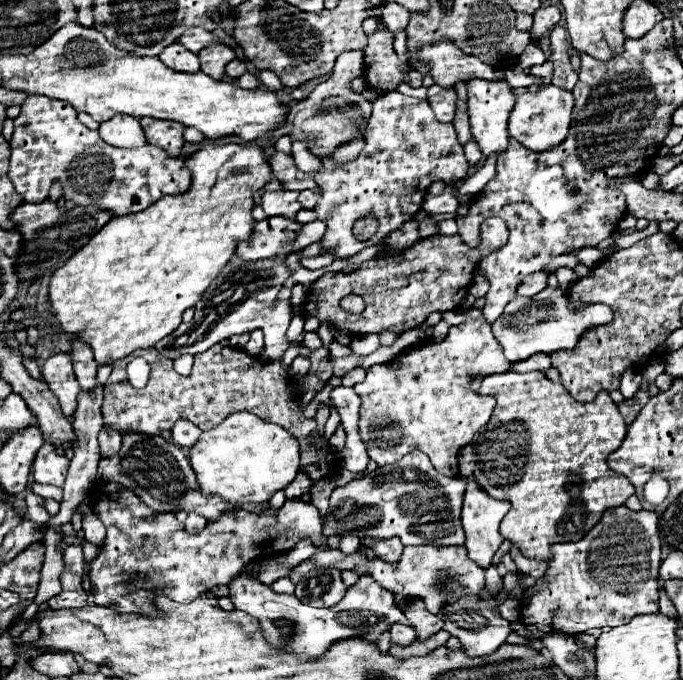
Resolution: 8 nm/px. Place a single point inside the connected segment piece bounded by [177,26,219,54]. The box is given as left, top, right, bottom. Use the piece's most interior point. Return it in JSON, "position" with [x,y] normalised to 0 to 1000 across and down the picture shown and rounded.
{"position":[284,59]}

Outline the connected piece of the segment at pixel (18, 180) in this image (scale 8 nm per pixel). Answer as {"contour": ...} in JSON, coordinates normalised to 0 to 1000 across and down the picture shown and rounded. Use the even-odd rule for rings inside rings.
{"contour":[[[42,141],[34,150],[16,203],[13,262],[37,297],[63,297],[75,271],[86,268],[98,297],[110,303],[148,303],[148,309],[180,318],[212,309],[242,285],[265,285],[277,276],[280,256],[268,244],[268,232],[247,232],[236,218],[221,212],[206,218],[165,218],[142,194],[124,194],[124,203],[133,206],[124,206],[122,215],[116,185],[122,182],[98,150],[69,141]],[[113,203],[119,203],[119,212],[113,212]]]}

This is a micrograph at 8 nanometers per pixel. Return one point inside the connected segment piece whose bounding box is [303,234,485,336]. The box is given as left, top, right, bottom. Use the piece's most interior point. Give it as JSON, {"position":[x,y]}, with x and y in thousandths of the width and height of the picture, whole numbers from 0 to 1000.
{"position":[587,428]}

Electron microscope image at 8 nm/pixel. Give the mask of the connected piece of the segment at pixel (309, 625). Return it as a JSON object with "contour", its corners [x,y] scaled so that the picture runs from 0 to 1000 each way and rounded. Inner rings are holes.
{"contour":[[[359,844],[344,847],[335,856],[335,868],[338,868],[335,876],[344,894],[379,912],[382,926],[397,950],[406,950],[408,956],[417,956],[420,962],[435,962],[435,965],[449,965],[449,968],[467,968],[467,962],[476,962],[482,950],[508,938],[534,938],[537,944],[552,947],[555,935],[567,929],[575,918],[593,915],[593,903],[584,894],[578,894],[581,888],[578,888],[575,874],[552,862],[543,844],[526,847],[526,853],[508,865],[505,879],[485,894],[455,894],[438,885],[429,874],[406,874],[397,868],[397,862],[379,853],[362,850]],[[411,915],[417,915],[426,924],[423,935],[414,932]]]}

